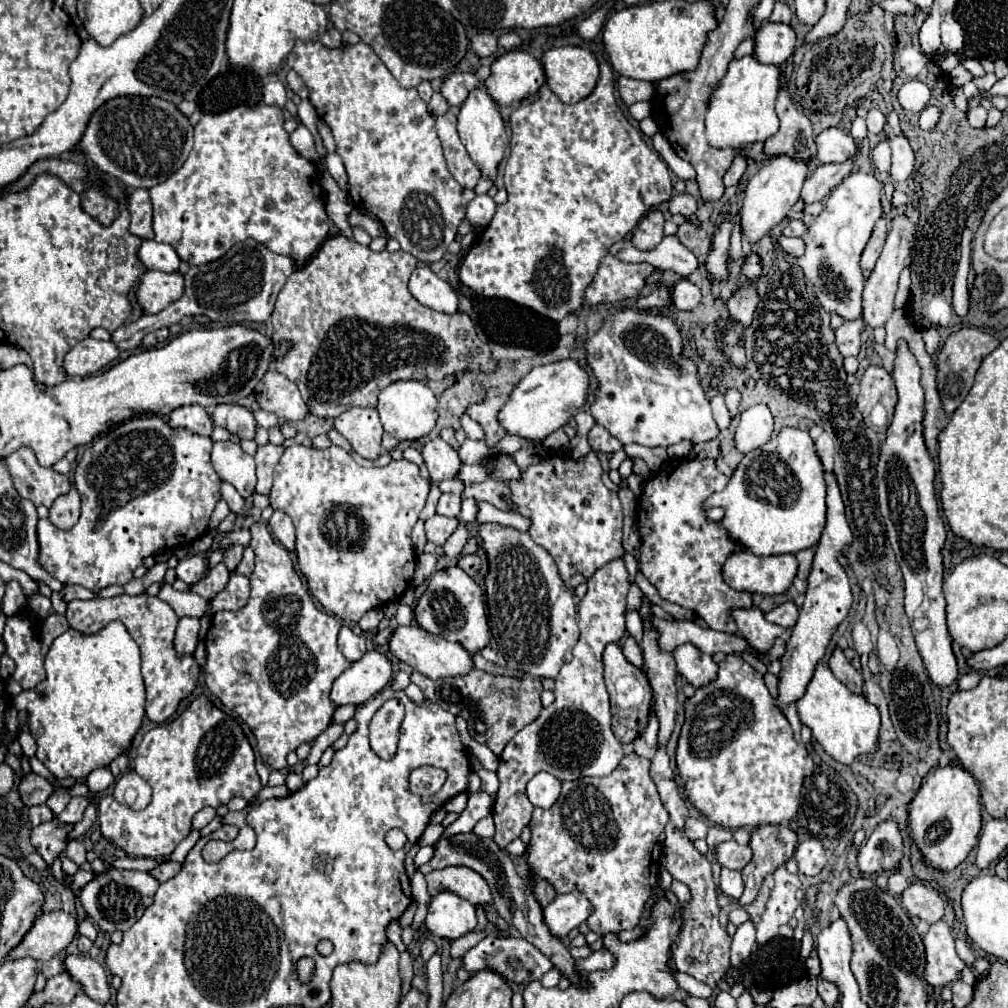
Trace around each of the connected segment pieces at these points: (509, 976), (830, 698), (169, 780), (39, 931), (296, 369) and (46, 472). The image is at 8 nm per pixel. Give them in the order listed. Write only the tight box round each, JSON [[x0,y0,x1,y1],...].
[[464,934,552,984],[796,662,878,764],[98,696,260,858],[8,912,78,962],[272,234,496,418],[4,446,70,508]]

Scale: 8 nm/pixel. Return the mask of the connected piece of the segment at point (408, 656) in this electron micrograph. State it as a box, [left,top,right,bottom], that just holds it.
[390,626,472,680]

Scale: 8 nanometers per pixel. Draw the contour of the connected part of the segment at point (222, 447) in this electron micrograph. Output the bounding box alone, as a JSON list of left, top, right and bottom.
[212,440,256,498]

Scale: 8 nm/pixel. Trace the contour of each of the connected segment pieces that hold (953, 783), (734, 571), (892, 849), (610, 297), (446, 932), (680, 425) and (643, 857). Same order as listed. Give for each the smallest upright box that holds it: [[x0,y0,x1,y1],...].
[[908,766,982,872],[722,550,798,596],[858,820,902,874],[584,254,656,304],[424,890,476,940],[586,308,718,448],[526,754,668,936]]

